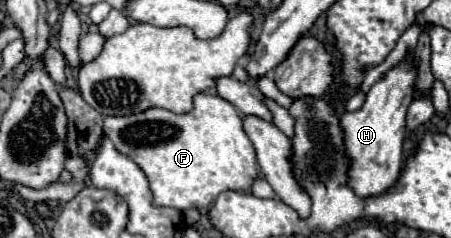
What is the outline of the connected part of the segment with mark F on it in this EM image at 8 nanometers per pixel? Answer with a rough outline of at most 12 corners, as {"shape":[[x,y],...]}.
{"shape":[[233,104],[107,116],[155,206],[205,208],[259,174]]}

